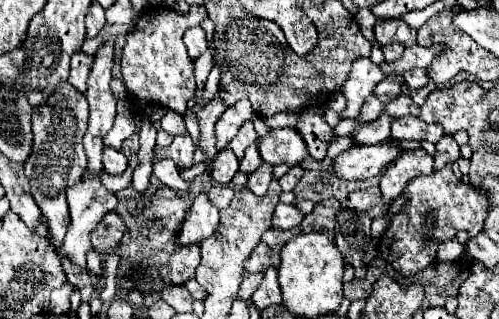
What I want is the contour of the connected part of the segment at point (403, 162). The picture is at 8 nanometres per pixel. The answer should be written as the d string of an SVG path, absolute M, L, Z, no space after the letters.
M423 149L401 151L401 155L393 163L389 163L381 175L379 187L385 203L397 199L409 179L417 175L427 175L431 171L433 171L433 157L427 155Z

